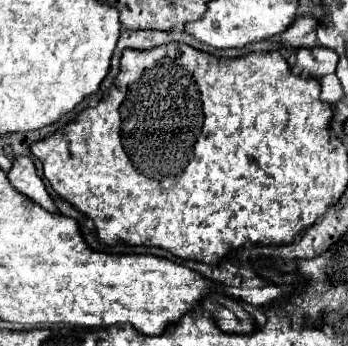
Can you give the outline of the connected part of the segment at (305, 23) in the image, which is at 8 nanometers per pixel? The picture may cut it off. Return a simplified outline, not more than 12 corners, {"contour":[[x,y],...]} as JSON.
{"contour":[[300,17],[276,41],[286,49],[316,47],[318,21]]}

